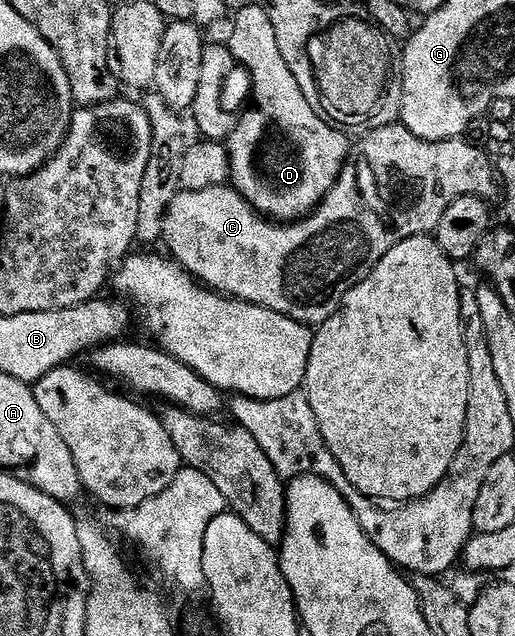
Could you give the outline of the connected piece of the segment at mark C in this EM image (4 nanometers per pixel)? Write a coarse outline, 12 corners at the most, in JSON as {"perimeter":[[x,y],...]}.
{"perimeter":[[365,132],[273,222],[181,192],[163,243],[201,284],[325,324],[391,248],[498,188],[481,149]]}

